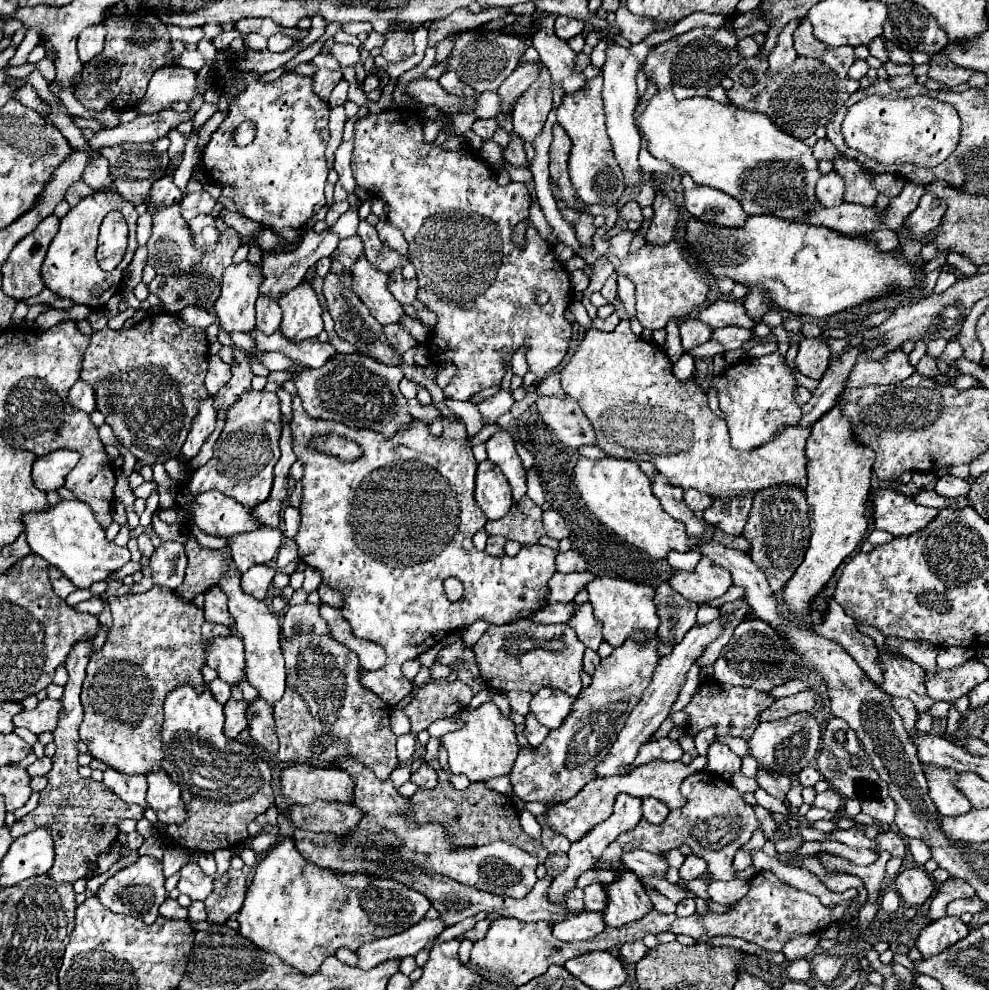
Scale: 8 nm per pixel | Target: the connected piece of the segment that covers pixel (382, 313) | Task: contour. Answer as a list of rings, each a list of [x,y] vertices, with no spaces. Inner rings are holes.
[[[363,257],[351,269],[355,275],[353,291],[363,299],[363,303],[371,309],[375,319],[381,325],[399,323],[405,317],[403,305],[389,291],[389,275],[371,267],[371,263]]]

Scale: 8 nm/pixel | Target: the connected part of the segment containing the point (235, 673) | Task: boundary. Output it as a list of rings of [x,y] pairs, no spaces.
[[[219,635],[205,643],[205,663],[231,685],[243,679],[243,641],[237,635]]]

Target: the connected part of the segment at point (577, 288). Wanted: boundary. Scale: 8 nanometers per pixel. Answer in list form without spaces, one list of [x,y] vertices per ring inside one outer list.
[[[573,271],[573,273],[569,275],[569,279],[571,279],[571,289],[573,289],[575,295],[579,295],[581,291],[585,291],[587,285],[589,285],[587,277],[583,275],[583,271]]]

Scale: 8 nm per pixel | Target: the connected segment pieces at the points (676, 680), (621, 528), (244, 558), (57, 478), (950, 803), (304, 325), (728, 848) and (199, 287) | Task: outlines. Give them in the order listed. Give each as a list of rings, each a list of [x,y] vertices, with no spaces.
[[[719,617],[719,619],[715,619],[715,621],[707,623],[707,625],[695,625],[695,627],[691,627],[691,631],[687,631],[687,635],[683,637],[683,641],[677,643],[677,645],[673,647],[673,651],[671,651],[669,655],[665,655],[665,657],[659,661],[655,673],[653,673],[653,681],[651,681],[651,685],[647,687],[647,691],[643,693],[643,699],[637,703],[635,711],[631,711],[631,715],[629,715],[629,719],[627,719],[623,731],[619,731],[619,737],[617,737],[617,741],[613,743],[611,751],[605,755],[603,763],[599,763],[599,765],[595,767],[595,777],[619,775],[619,771],[621,771],[623,767],[627,767],[627,765],[631,765],[631,763],[635,761],[635,757],[637,757],[641,745],[643,745],[643,743],[659,729],[659,725],[667,719],[667,715],[669,715],[669,711],[671,711],[671,705],[675,703],[675,699],[677,699],[677,695],[679,695],[679,689],[681,689],[681,685],[683,685],[683,681],[685,681],[685,673],[689,671],[689,667],[693,665],[693,661],[723,633],[723,629],[727,627],[729,621],[731,621],[731,619]]]
[[[581,455],[573,471],[577,495],[585,501],[587,509],[605,527],[615,531],[637,549],[649,553],[655,559],[663,559],[667,551],[689,551],[689,547],[695,543],[695,539],[687,537],[683,523],[675,521],[667,511],[663,511],[659,499],[651,491],[651,481],[635,461],[621,461],[613,457],[587,459]]]
[[[259,527],[251,533],[235,535],[229,539],[235,567],[243,573],[251,565],[271,563],[277,549],[281,547],[283,531],[279,527]]]
[[[69,449],[51,451],[33,463],[33,483],[41,491],[55,491],[65,483],[65,475],[75,467],[79,461],[79,453]]]
[[[925,765],[923,771],[929,783],[931,799],[941,815],[963,815],[971,809],[971,801],[955,785],[959,779],[957,771],[933,765]]]
[[[303,281],[295,289],[283,293],[279,297],[279,305],[283,309],[283,321],[279,329],[287,339],[303,341],[317,337],[323,331],[321,305],[309,281]]]
[[[699,771],[699,773],[689,775],[681,783],[681,795],[687,799],[687,803],[681,809],[669,811],[667,819],[659,825],[639,821],[633,829],[629,829],[627,833],[621,833],[615,839],[615,843],[611,843],[603,851],[601,859],[621,861],[619,859],[621,847],[635,847],[635,849],[643,849],[649,853],[663,853],[685,843],[691,847],[695,855],[707,861],[713,879],[733,881],[737,877],[737,871],[733,867],[733,857],[737,849],[743,847],[751,839],[751,833],[759,825],[753,807],[745,803],[743,795],[735,787],[731,787],[721,775],[715,775],[709,771]]]
[[[225,229],[219,237],[219,245],[215,251],[211,251],[211,255],[205,255],[203,261],[199,263],[197,271],[191,271],[191,275],[187,275],[187,279],[163,279],[163,275],[157,275],[151,283],[149,283],[149,291],[155,293],[165,311],[169,313],[179,313],[183,307],[187,305],[195,305],[195,307],[207,307],[213,305],[221,293],[221,279],[223,279],[223,271],[233,263],[233,253],[237,251],[237,247],[241,245],[241,235],[235,229]]]

